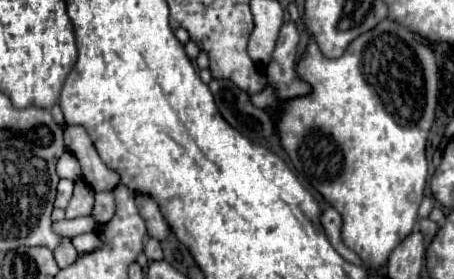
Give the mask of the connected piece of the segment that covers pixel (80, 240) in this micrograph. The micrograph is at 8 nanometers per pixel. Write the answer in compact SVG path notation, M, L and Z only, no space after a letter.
M90 233L88 237L72 237L72 245L76 247L76 251L78 251L80 255L84 255L84 253L92 253L92 251L100 249L102 241L100 241L98 235Z

